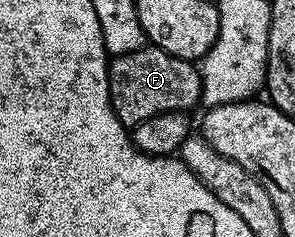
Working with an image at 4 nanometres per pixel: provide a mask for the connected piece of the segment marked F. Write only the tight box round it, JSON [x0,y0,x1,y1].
[108,47,201,127]

